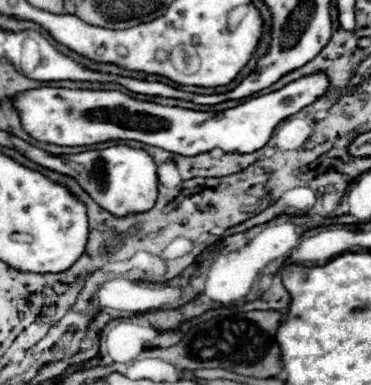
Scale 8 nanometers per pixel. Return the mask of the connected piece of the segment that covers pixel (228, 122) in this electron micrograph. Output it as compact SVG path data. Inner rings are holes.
M318 72L290 82L278 92L254 96L234 108L210 114L136 100L116 90L66 90L46 86L18 94L16 108L22 118L22 128L32 138L56 146L92 146L108 140L138 140L182 156L196 156L212 148L222 148L226 154L250 154L266 146L274 128L282 120L312 104L326 92L326 88L328 80Z

